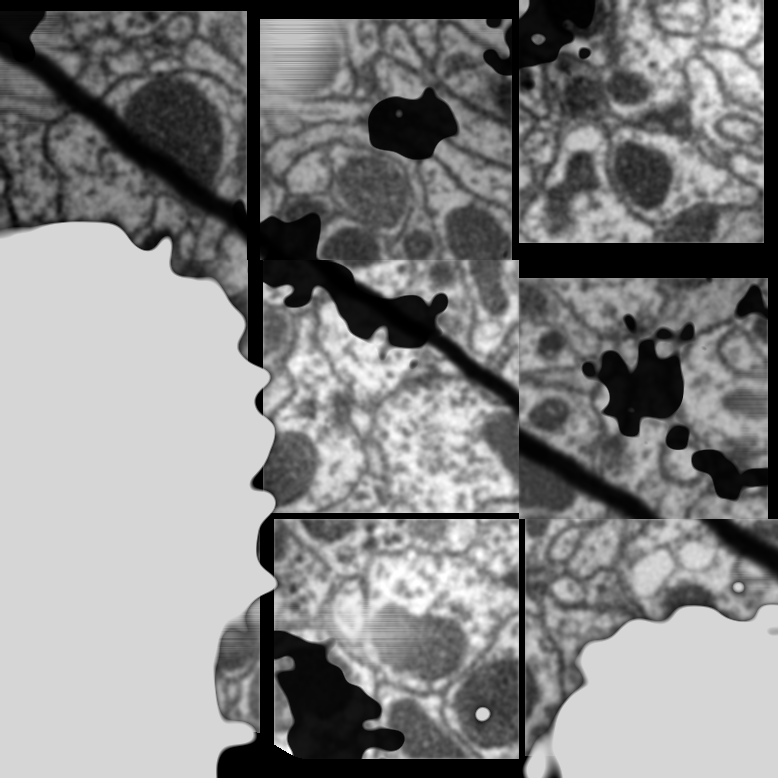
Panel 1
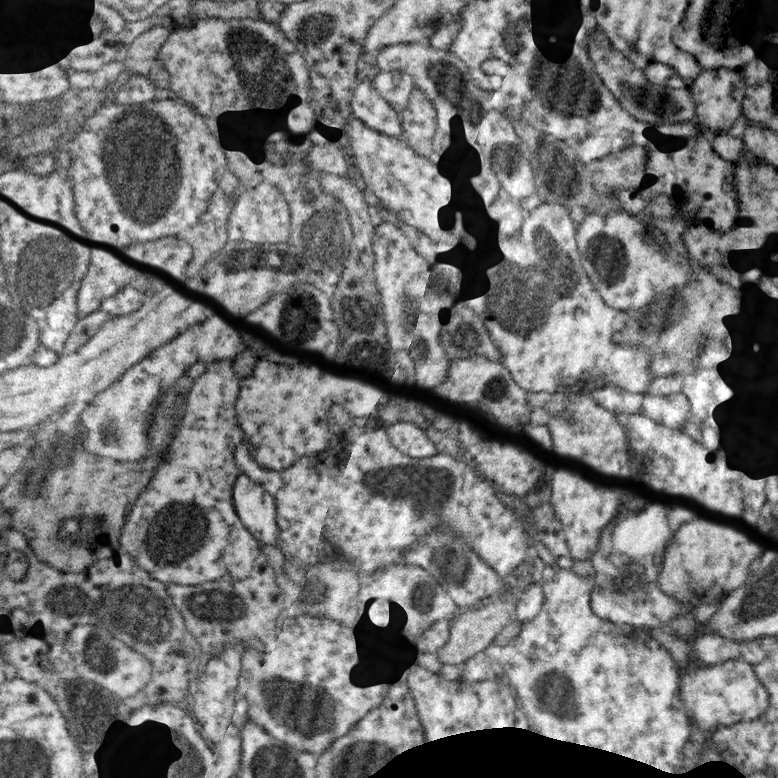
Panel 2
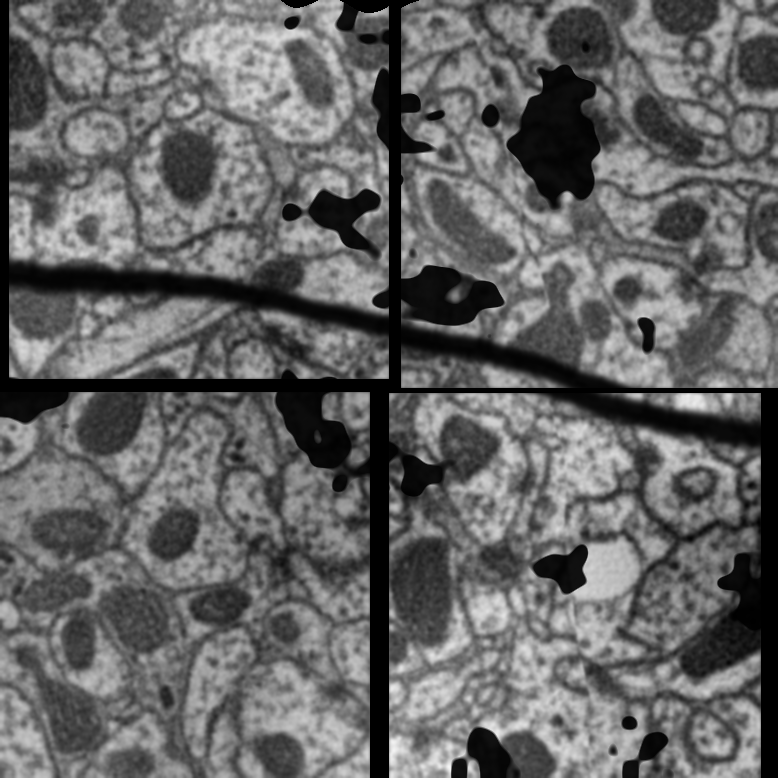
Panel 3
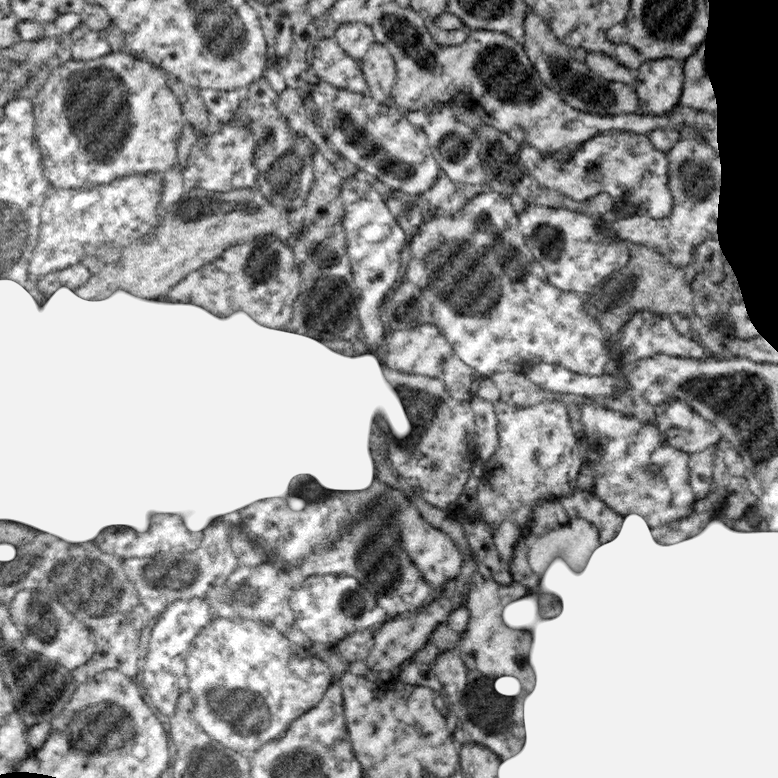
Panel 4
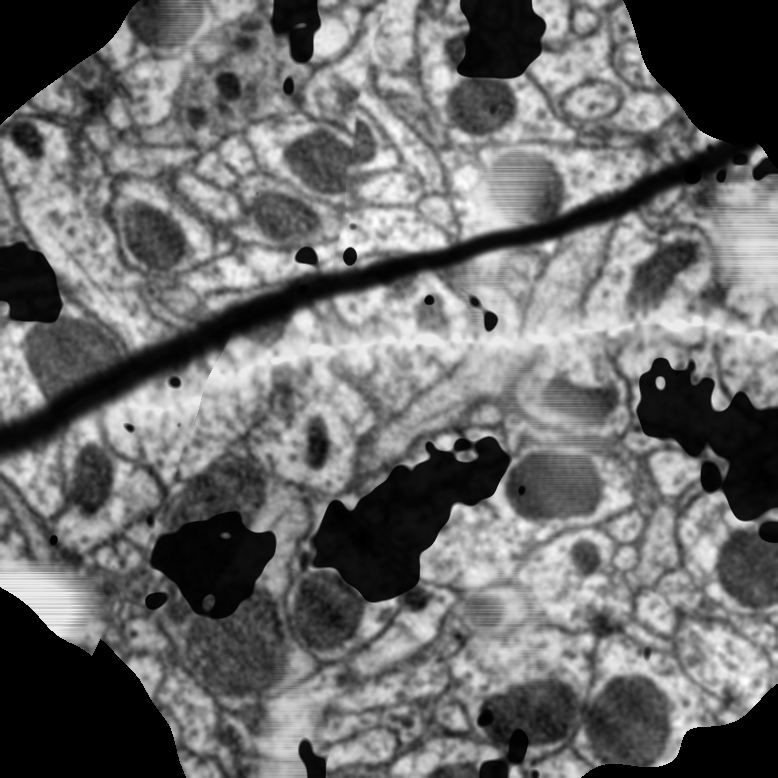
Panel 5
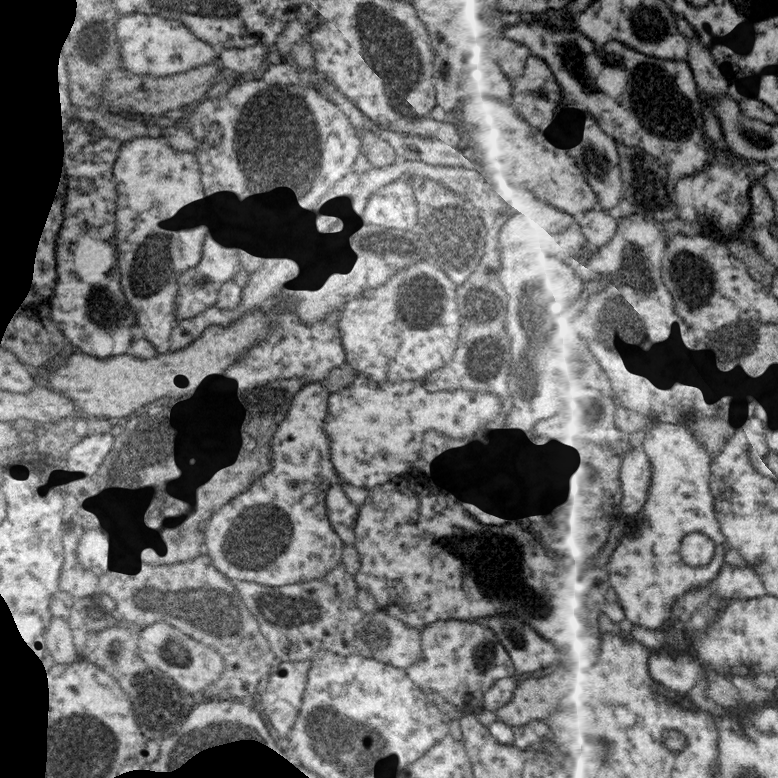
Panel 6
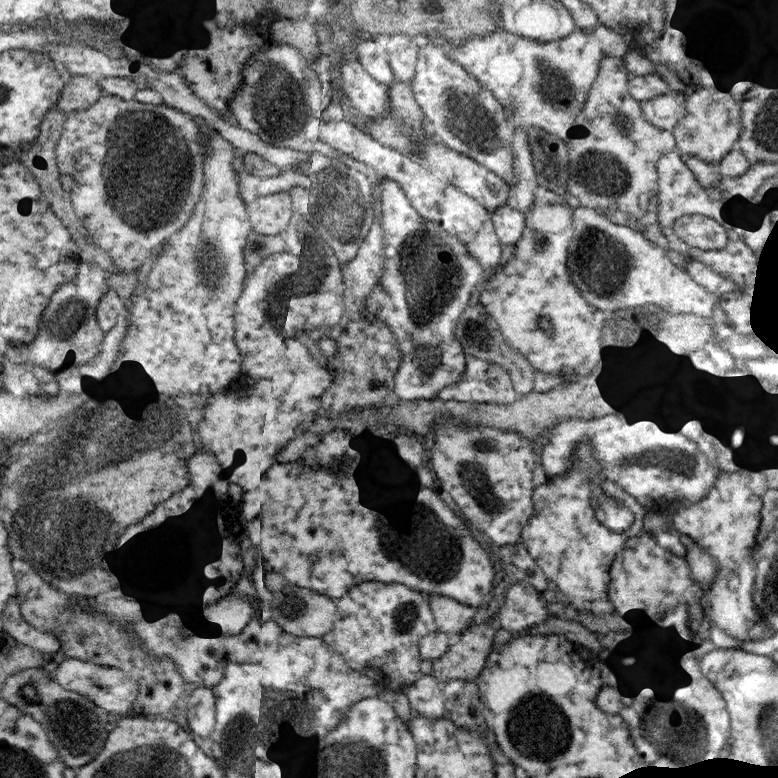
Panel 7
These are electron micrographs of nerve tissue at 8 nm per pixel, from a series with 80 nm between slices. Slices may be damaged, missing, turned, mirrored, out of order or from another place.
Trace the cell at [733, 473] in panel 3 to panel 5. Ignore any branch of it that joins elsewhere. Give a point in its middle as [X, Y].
[646, 273]

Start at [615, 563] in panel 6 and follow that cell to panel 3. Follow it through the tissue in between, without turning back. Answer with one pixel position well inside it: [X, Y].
[583, 457]

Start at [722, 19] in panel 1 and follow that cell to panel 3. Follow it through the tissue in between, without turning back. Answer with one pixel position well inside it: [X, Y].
[751, 130]

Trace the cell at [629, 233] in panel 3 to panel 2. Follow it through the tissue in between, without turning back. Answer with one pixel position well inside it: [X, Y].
[703, 186]

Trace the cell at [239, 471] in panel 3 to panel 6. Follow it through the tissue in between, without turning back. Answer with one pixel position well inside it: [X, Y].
[342, 513]

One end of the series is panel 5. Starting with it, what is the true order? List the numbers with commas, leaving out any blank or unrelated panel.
5, 7, 1, 6, 2, 4, 3

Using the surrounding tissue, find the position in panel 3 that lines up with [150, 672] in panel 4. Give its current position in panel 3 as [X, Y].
[187, 709]

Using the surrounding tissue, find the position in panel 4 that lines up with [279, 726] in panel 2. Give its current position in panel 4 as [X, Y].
[214, 726]

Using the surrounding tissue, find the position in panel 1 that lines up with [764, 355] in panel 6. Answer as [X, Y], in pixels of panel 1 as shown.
[728, 230]

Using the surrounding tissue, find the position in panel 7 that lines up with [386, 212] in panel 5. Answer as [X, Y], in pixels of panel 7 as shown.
[468, 200]

